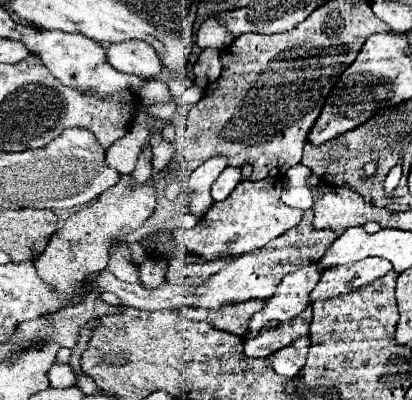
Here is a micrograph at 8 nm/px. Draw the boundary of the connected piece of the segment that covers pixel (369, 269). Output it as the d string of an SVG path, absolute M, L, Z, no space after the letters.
M370 256L354 264L328 268L320 274L318 286L310 292L310 302L360 290L370 282L374 282L376 278L384 276L388 270L392 270L392 264L380 256Z

